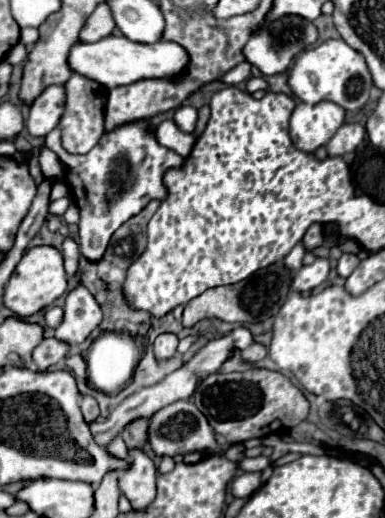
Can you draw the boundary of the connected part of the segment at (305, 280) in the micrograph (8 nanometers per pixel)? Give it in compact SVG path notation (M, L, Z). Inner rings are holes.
M315 259L315 263L305 265L297 271L297 275L293 277L291 287L295 291L311 291L315 287L319 287L329 275L329 261L327 259Z

